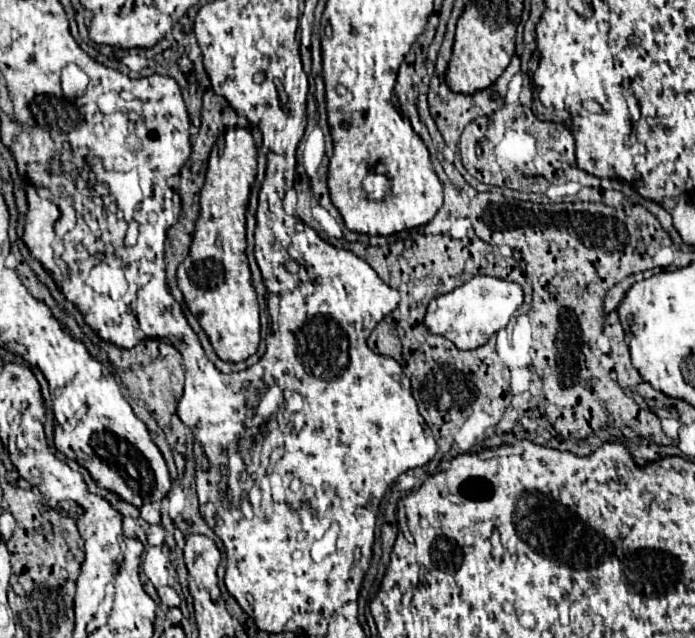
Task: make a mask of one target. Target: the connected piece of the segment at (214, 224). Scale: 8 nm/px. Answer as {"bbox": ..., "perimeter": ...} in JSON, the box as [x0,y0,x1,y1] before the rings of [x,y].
{"bbox":[178,129,260,363],"perimeter":[[[230,129],[210,153],[206,183],[200,191],[200,219],[190,255],[178,267],[178,287],[198,317],[216,355],[240,363],[260,345],[260,307],[246,257],[246,207],[256,179],[256,143],[246,129]]]}

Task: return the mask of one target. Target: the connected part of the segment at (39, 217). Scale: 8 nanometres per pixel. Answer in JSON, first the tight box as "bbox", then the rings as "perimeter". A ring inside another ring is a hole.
{"bbox":[24,195,60,271],"perimeter":[[[28,195],[28,215],[24,241],[34,259],[38,259],[50,271],[52,259],[52,241],[54,241],[54,223],[60,219],[58,205],[44,211],[44,201],[40,195]]]}

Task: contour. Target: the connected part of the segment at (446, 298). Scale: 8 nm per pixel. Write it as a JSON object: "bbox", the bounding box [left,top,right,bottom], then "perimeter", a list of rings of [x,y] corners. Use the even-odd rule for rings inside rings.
{"bbox":[426,275,524,351],"perimeter":[[[476,275],[468,283],[456,287],[454,291],[434,297],[430,301],[426,313],[426,327],[432,333],[450,339],[458,349],[470,351],[486,345],[492,333],[504,329],[522,303],[524,303],[524,291],[518,283],[488,275]]]}

